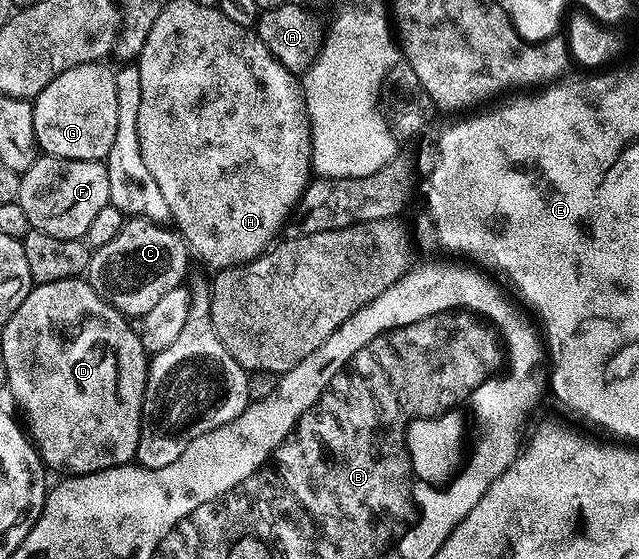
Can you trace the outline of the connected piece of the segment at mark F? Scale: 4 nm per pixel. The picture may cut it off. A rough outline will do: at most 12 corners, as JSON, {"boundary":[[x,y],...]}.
{"boundary":[[40,156],[19,179],[31,229],[82,239],[111,201],[102,161]]}

